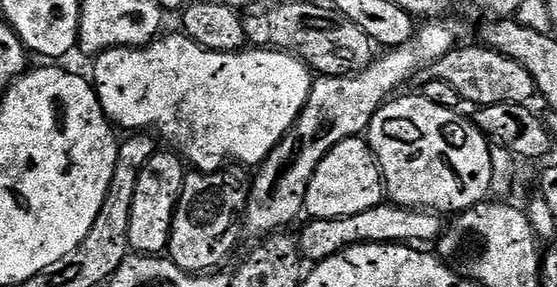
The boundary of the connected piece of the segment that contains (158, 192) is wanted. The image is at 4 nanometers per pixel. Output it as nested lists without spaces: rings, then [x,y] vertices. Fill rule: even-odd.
[[[157,152],[146,160],[144,167],[140,169],[138,176],[138,188],[134,188],[134,204],[130,208],[130,247],[138,254],[151,254],[160,256],[167,251],[168,241],[172,232],[172,221],[176,205],[180,199],[180,193],[184,187],[184,175],[186,173],[186,163],[179,154],[175,152]]]

